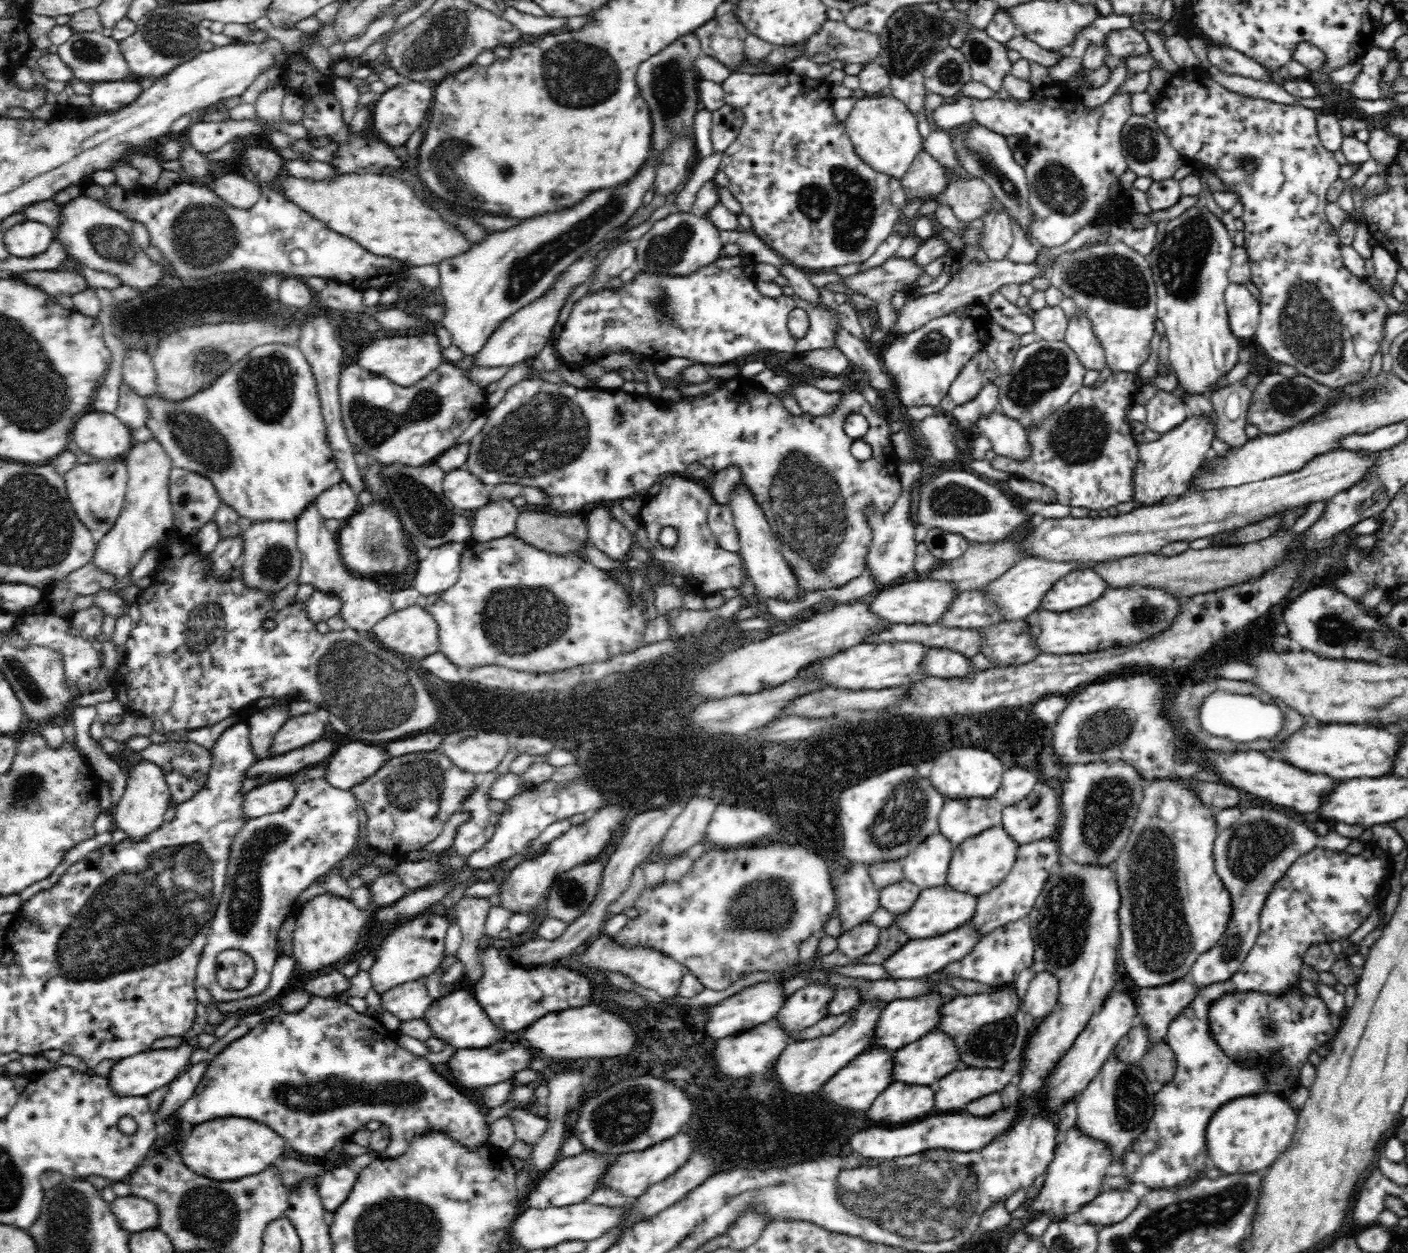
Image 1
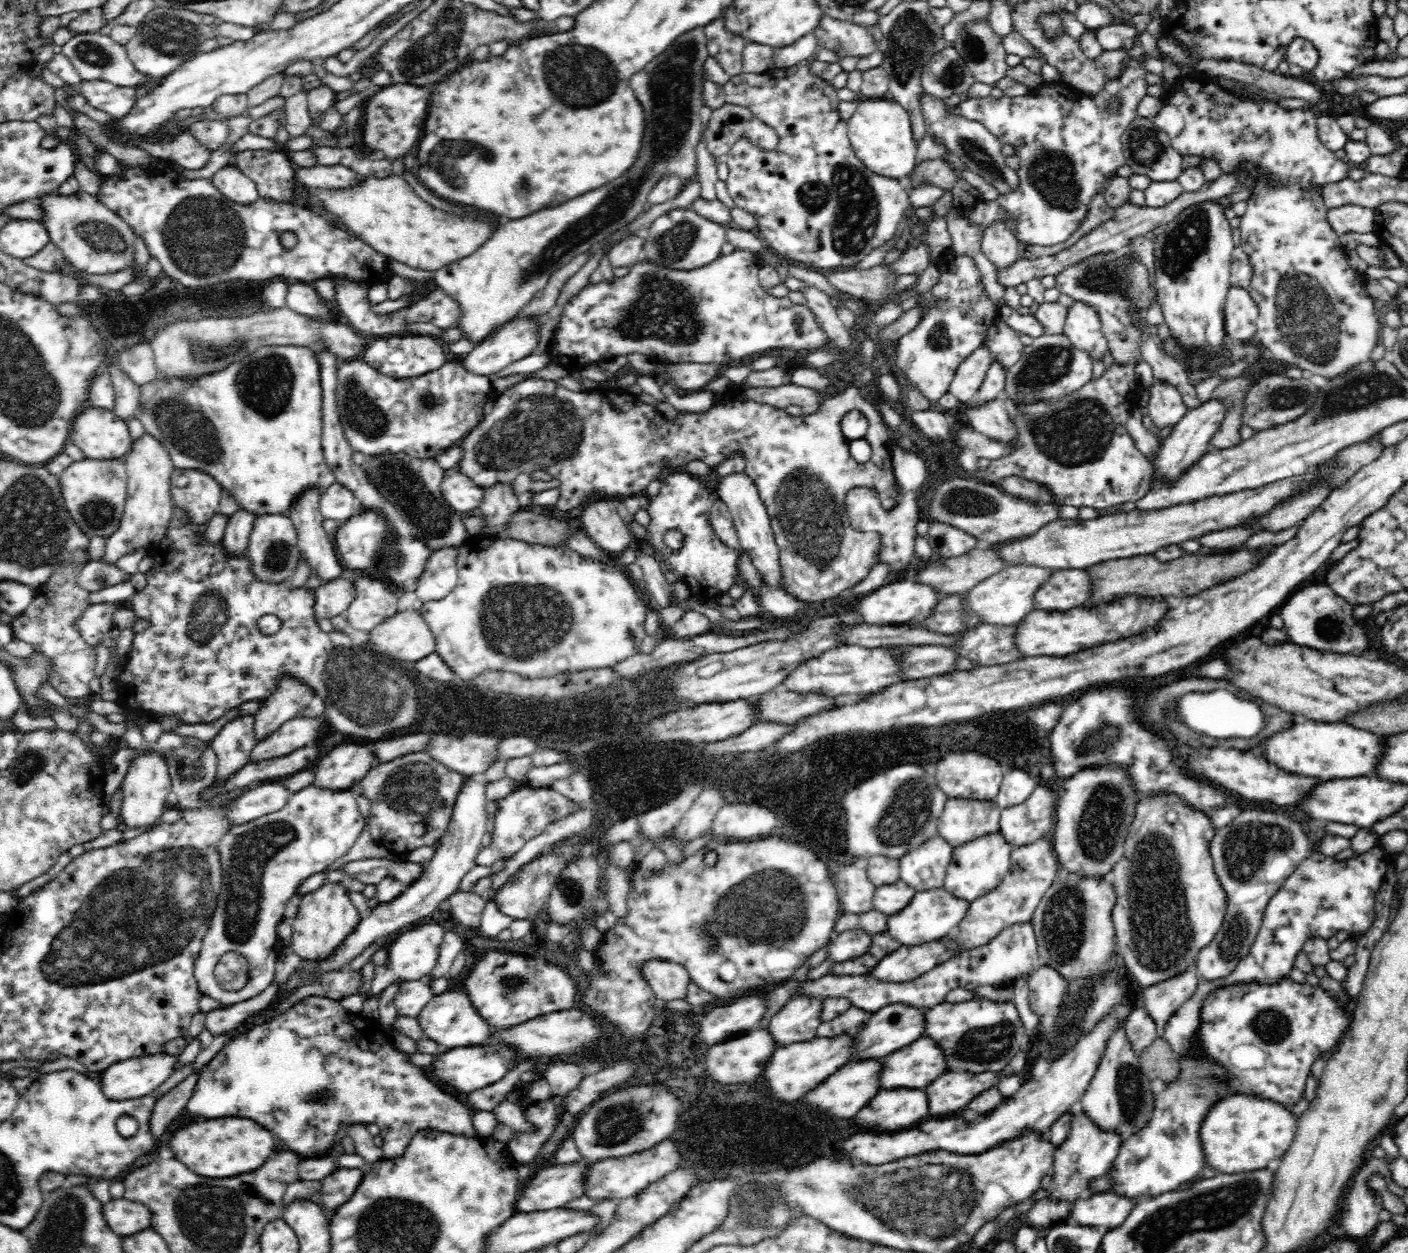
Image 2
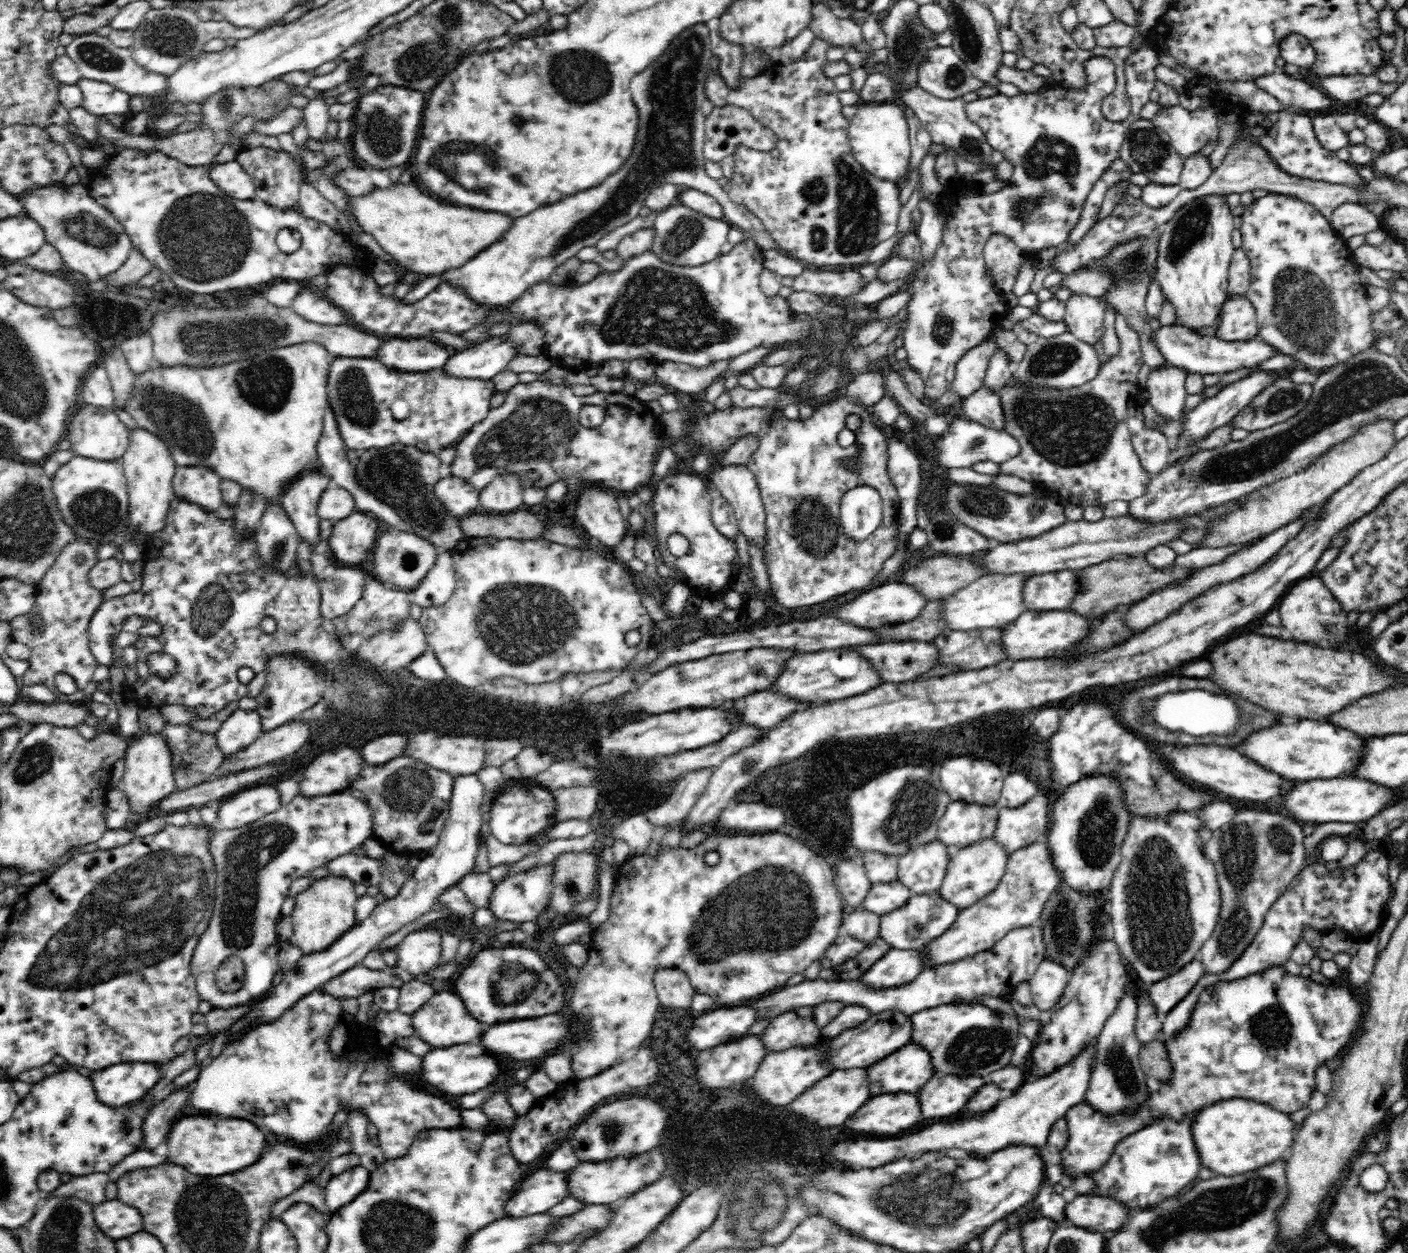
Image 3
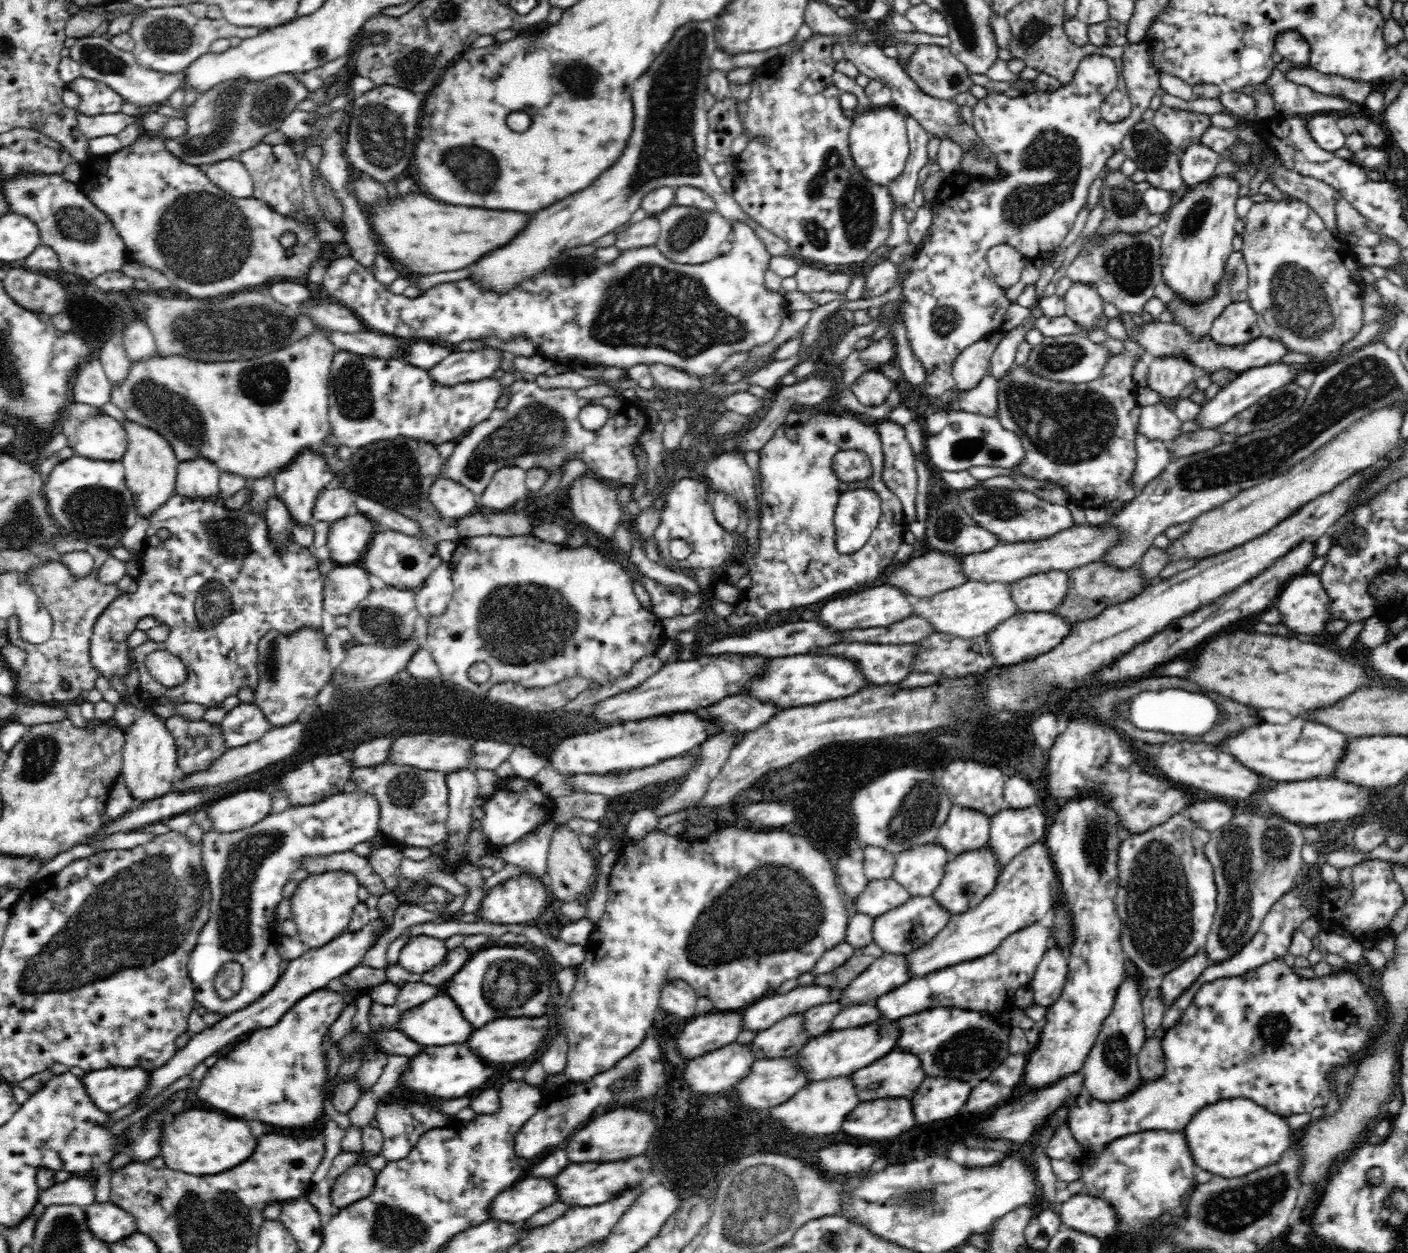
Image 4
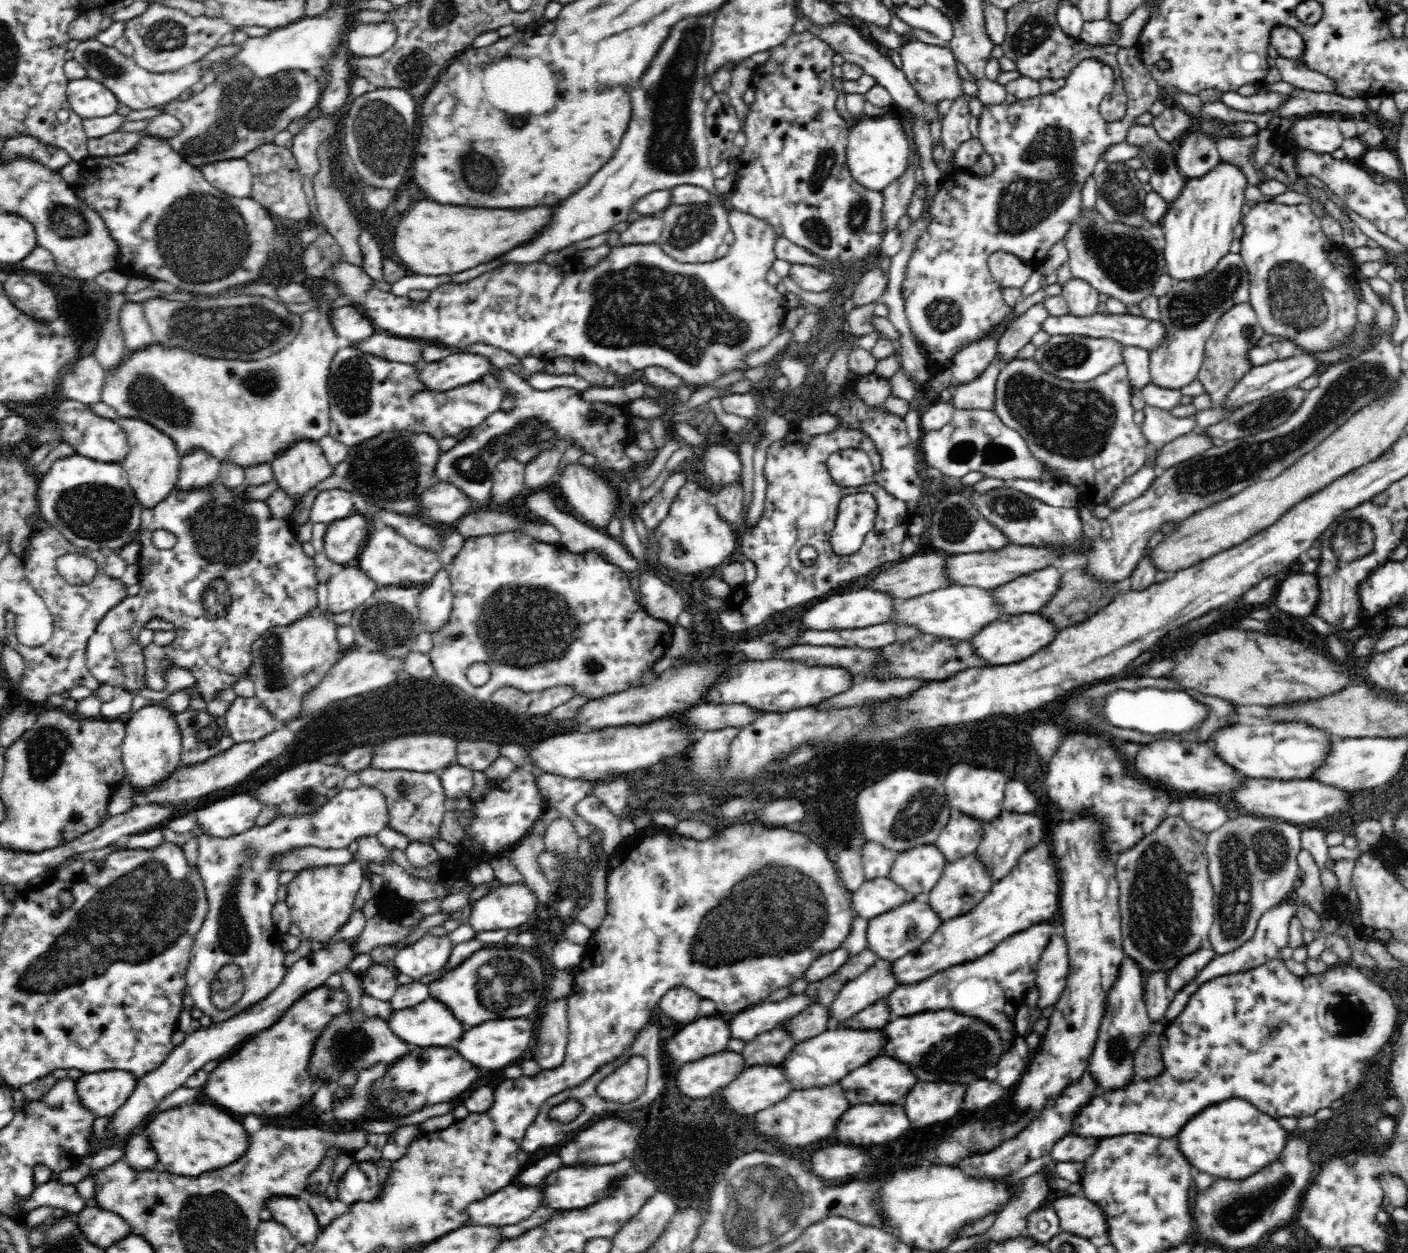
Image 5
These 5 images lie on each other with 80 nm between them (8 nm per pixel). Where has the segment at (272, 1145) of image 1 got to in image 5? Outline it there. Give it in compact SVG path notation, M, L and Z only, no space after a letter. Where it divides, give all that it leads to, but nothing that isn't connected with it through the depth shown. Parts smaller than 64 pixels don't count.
M194 1101L157 1112L144 1122L141 1133L156 1152L157 1161L176 1176L196 1177L204 1172L232 1164L246 1152L248 1134L234 1114L216 1105Z

